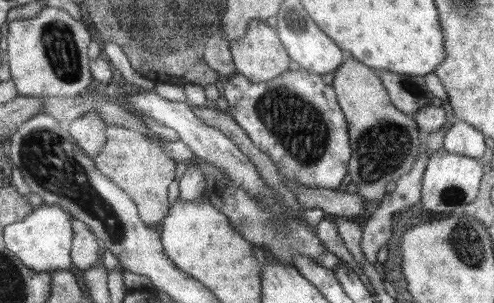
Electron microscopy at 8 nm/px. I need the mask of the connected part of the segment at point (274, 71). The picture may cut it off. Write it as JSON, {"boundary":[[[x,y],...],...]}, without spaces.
{"boundary":[[[252,20],[248,23],[246,35],[229,42],[229,49],[234,60],[235,72],[245,76],[250,82],[259,83],[280,76],[289,68],[290,56],[282,44],[275,28],[265,21]]]}

